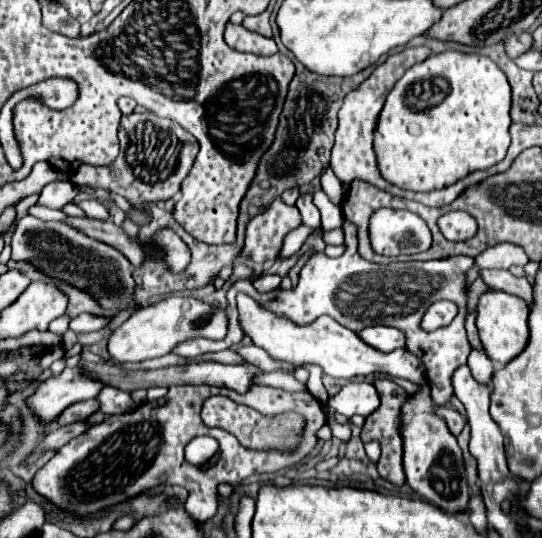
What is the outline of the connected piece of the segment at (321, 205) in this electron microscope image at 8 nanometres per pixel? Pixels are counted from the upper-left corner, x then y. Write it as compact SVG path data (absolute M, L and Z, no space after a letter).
M321 189L315 191L313 197L315 197L315 205L317 205L317 209L321 209L321 225L323 225L323 229L329 231L329 229L337 229L337 227L341 227L341 223L343 223L341 207L335 205L335 203L331 203L329 197L327 197Z

